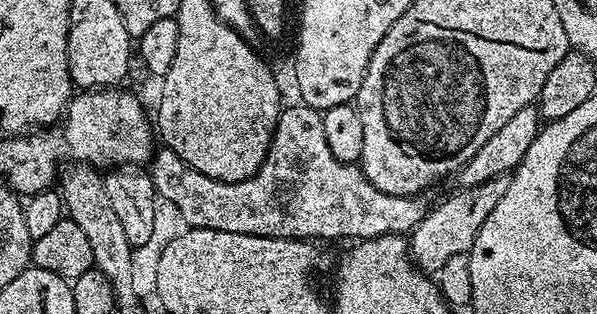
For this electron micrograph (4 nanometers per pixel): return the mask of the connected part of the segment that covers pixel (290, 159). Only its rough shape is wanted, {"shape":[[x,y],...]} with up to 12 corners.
{"shape":[[283,107],[257,174],[148,166],[183,225],[311,242],[413,232],[428,204],[334,158]]}

